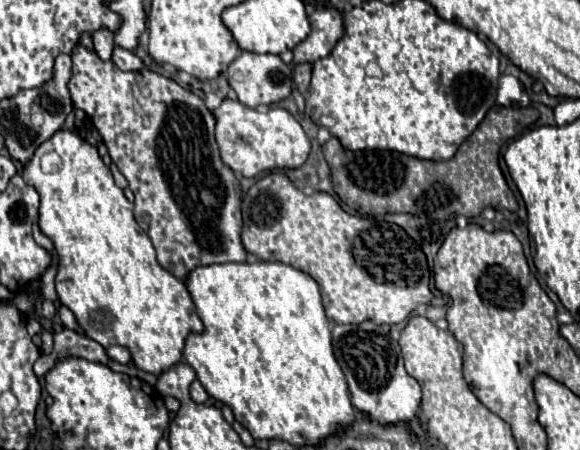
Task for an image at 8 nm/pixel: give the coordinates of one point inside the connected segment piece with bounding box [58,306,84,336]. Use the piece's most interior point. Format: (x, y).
(68, 319)

